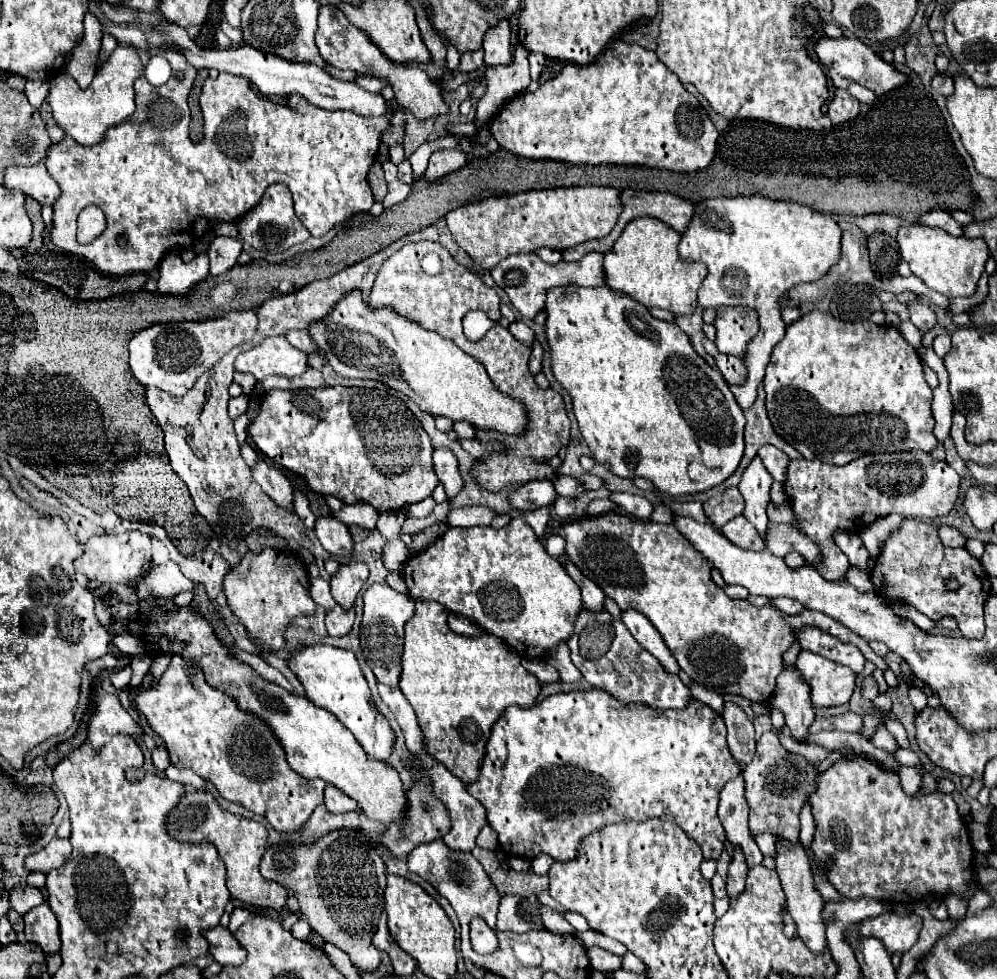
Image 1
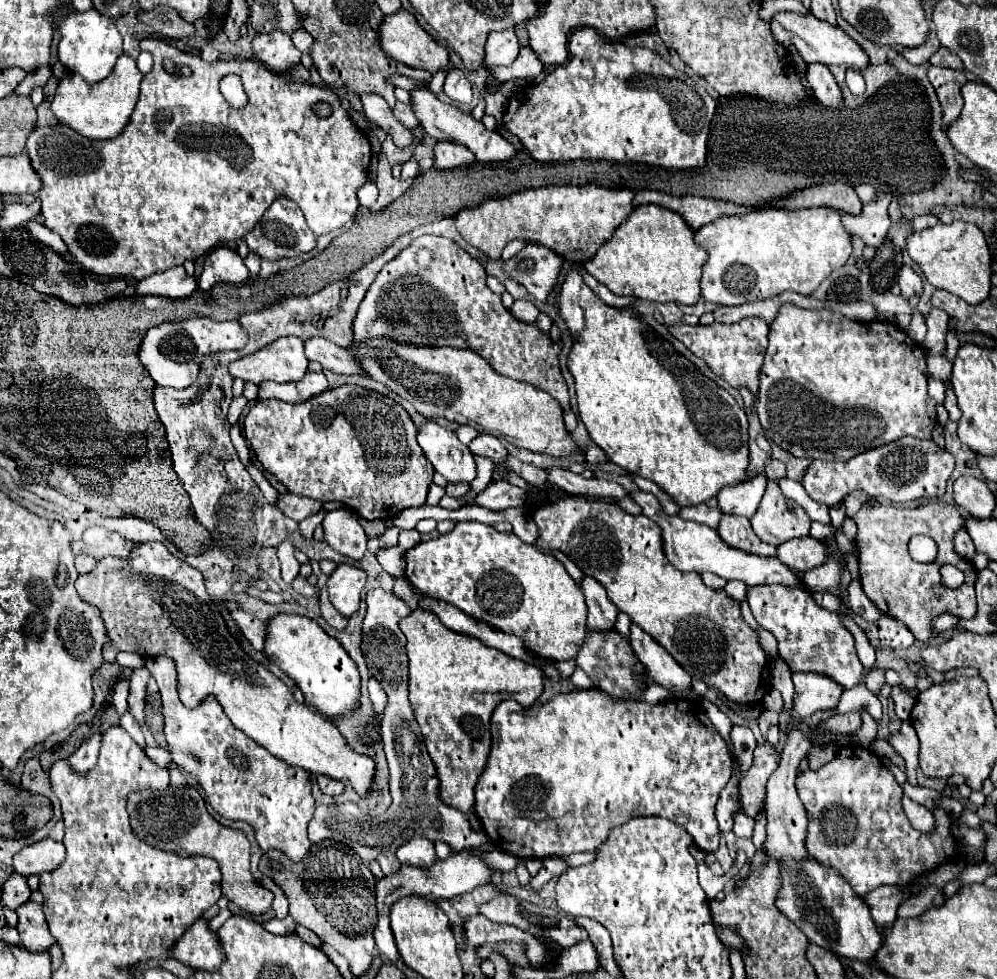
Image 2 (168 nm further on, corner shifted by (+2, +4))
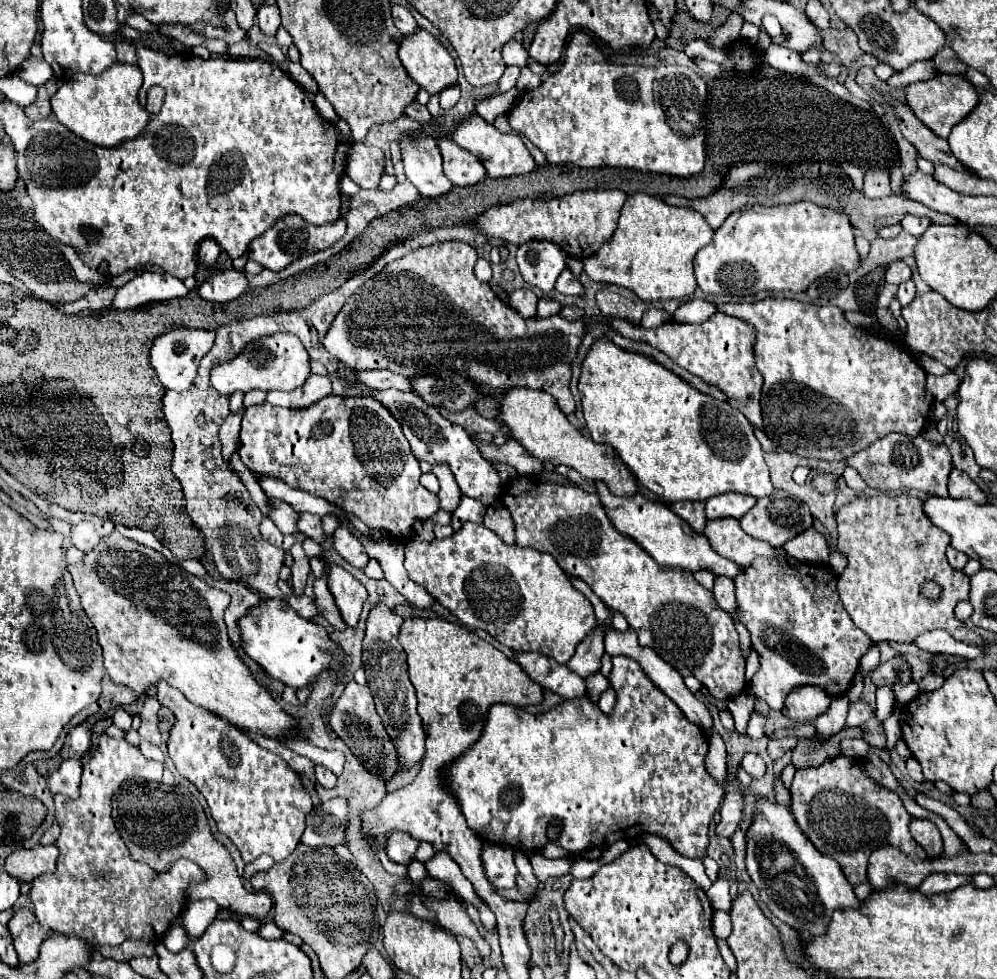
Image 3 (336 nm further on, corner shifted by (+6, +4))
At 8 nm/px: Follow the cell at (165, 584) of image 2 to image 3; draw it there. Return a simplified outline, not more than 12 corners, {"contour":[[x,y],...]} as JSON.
{"contour":[[118,532],[68,566],[112,682],[296,734],[228,592]]}

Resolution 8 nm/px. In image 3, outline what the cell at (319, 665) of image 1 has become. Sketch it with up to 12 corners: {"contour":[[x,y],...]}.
{"contour":[[282,598],[238,620],[244,652],[296,690],[340,656]]}

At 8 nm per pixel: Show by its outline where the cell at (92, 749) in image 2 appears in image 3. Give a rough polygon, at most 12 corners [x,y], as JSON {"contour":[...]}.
{"contour":[[64,760],[50,774],[52,794],[78,796],[82,764]]}

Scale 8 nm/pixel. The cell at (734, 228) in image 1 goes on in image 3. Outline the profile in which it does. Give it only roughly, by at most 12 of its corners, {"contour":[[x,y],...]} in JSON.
{"contour":[[812,202],[732,212],[694,258],[704,294],[804,292],[860,254]]}

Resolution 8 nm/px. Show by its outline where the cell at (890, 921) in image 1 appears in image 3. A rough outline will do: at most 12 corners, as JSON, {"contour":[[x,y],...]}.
{"contour":[[934,873],[920,884],[924,894],[950,892],[972,882],[972,876]]}

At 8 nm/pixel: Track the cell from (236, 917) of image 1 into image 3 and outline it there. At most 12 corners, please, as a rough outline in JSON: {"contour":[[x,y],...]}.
{"contour":[[184,926],[168,928],[168,936],[160,940],[170,952],[190,946]]}

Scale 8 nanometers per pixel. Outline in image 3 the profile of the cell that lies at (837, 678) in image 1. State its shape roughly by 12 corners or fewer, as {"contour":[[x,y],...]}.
{"contour":[[800,686],[786,696],[782,714],[812,722],[828,710],[832,696]]}

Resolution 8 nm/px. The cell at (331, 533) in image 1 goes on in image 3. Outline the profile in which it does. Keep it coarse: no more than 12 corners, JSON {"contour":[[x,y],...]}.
{"contour":[[346,528],[334,532],[334,548],[354,568],[370,560]]}

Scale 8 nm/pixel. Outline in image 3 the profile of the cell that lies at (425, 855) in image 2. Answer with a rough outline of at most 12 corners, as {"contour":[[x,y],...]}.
{"contour":[[406,832],[386,838],[386,854],[396,864],[410,864],[418,848]]}

